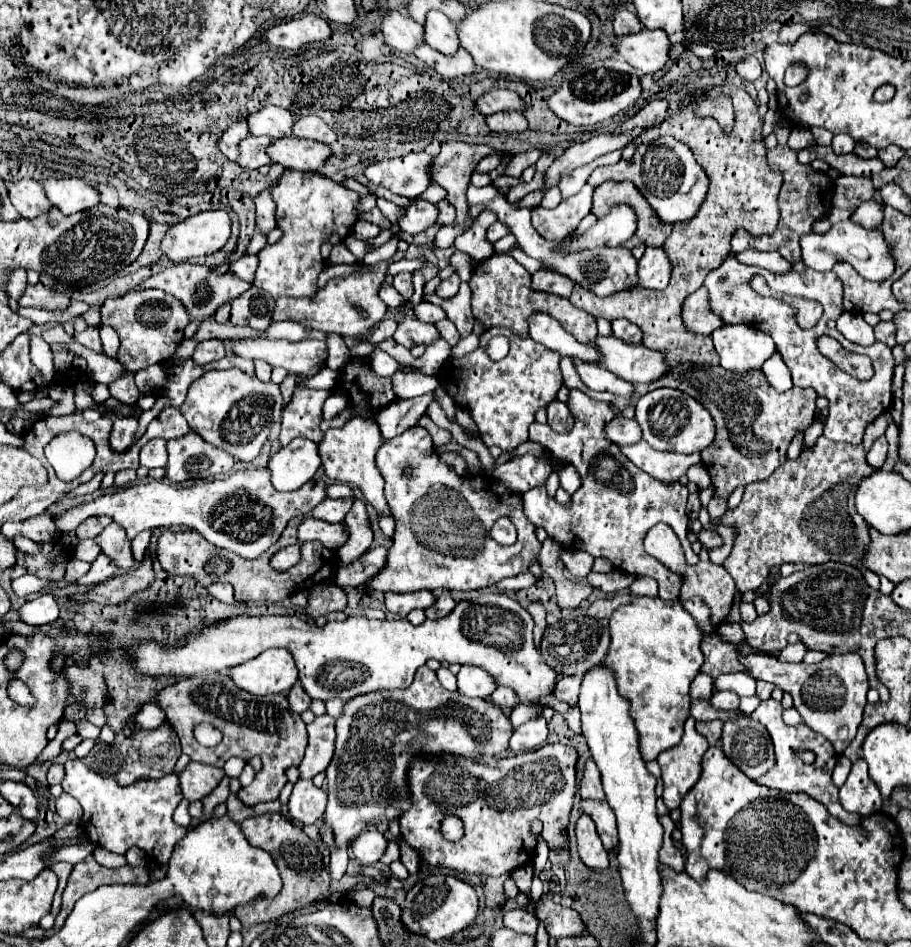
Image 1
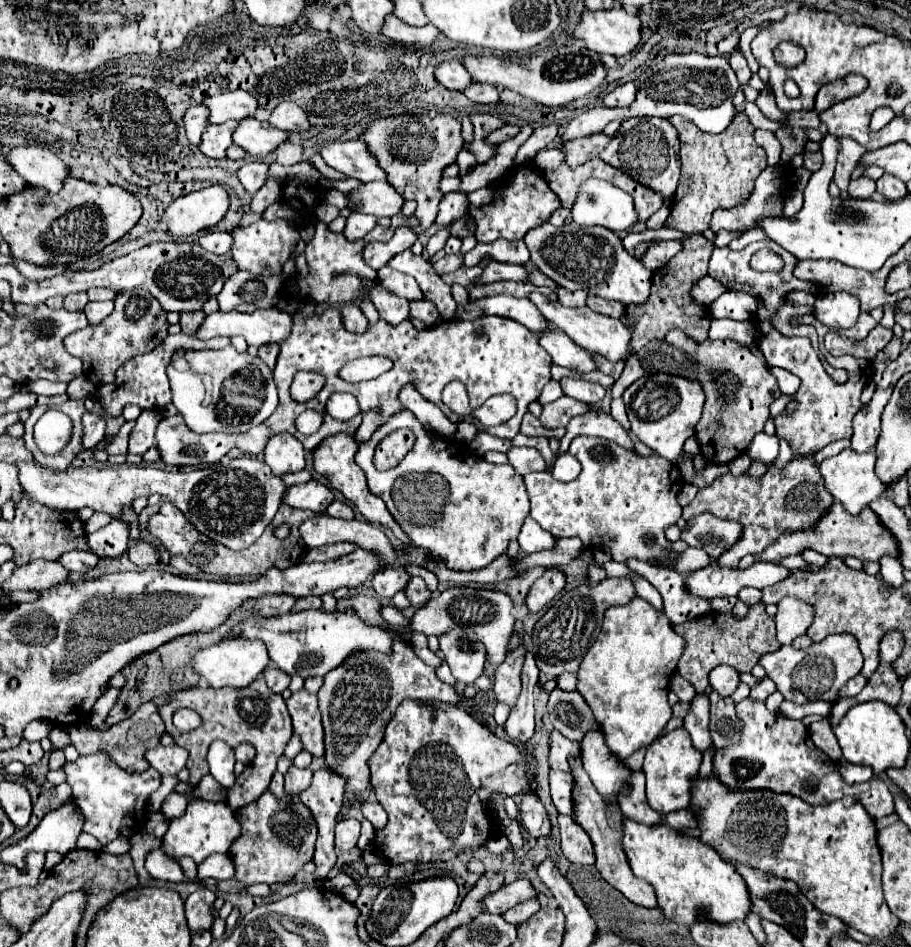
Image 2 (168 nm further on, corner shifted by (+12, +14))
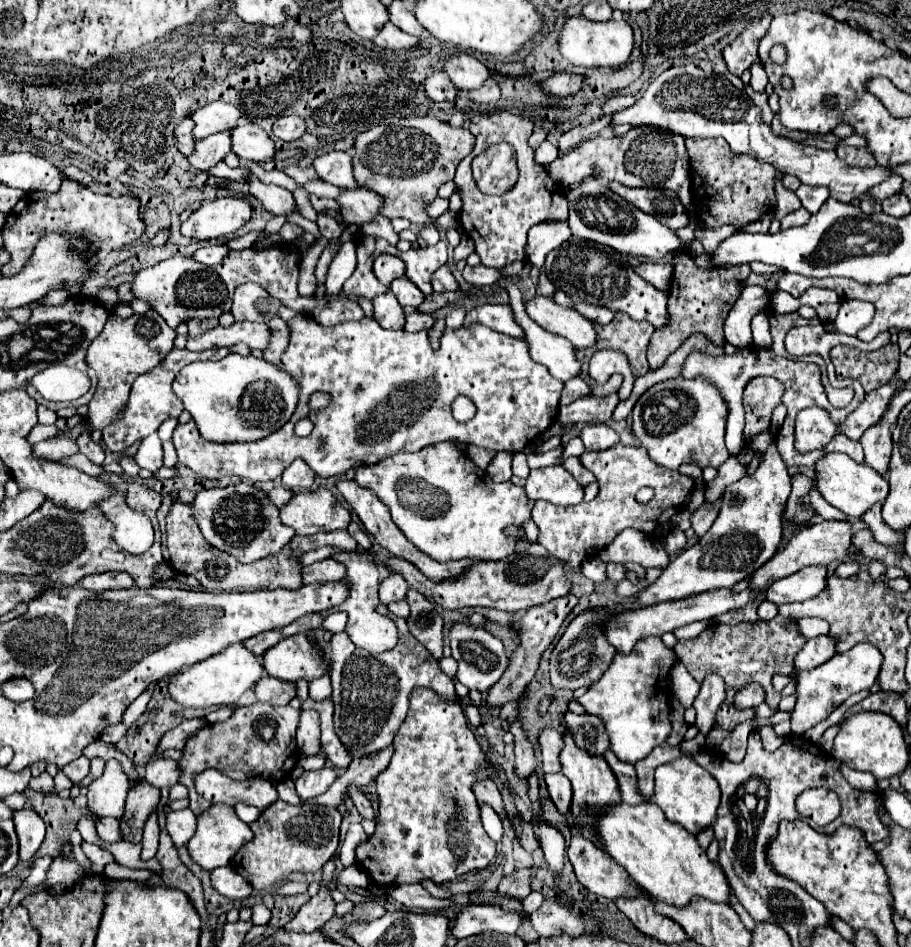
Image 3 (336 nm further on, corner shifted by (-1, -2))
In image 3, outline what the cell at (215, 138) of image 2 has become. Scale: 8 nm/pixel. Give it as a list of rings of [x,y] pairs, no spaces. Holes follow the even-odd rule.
[[[220,132],[220,134],[212,134],[204,140],[196,140],[194,144],[194,152],[188,156],[190,166],[198,168],[198,170],[208,170],[214,164],[222,162],[224,156],[230,152],[230,136],[228,132]]]

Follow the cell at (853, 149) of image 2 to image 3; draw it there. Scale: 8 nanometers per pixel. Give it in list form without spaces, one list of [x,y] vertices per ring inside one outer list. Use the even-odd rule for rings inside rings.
[[[838,146],[836,154],[840,160],[844,160],[850,166],[876,166],[876,160],[872,154],[866,152],[866,148],[852,148],[852,146]]]

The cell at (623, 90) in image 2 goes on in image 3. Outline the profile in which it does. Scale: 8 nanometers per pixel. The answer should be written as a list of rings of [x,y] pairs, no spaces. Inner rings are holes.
[[[616,94],[616,96],[610,96],[604,104],[602,104],[602,112],[604,114],[614,114],[622,108],[628,108],[630,104],[634,104],[634,98],[632,96],[622,96],[622,94]]]

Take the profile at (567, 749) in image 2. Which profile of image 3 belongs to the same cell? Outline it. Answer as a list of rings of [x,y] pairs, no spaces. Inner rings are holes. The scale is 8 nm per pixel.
[[[552,726],[542,728],[538,742],[540,742],[540,750],[542,750],[542,772],[560,772],[558,752],[564,746],[560,730],[556,730]]]

